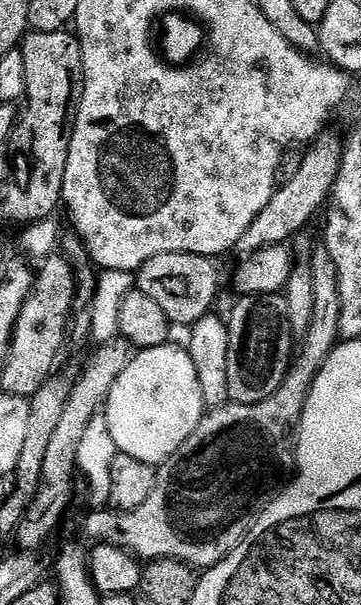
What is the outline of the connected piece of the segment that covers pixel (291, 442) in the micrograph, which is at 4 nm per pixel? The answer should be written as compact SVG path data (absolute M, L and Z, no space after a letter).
M319 247L314 258L308 261L312 275L312 287L316 287L315 306L312 311L312 323L305 337L301 338L300 348L286 373L286 382L268 399L255 405L227 403L211 408L202 421L192 431L186 443L178 452L165 462L164 484L159 485L136 507L136 511L119 513L105 507L99 513L90 513L86 517L86 533L91 542L103 545L115 545L134 554L143 562L159 561L167 557L194 566L195 570L205 571L226 560L232 553L239 552L242 540L251 536L253 527L275 497L286 488L293 478L298 463L298 424L302 422L302 412L310 394L316 375L340 344L340 275L332 255L325 247Z

